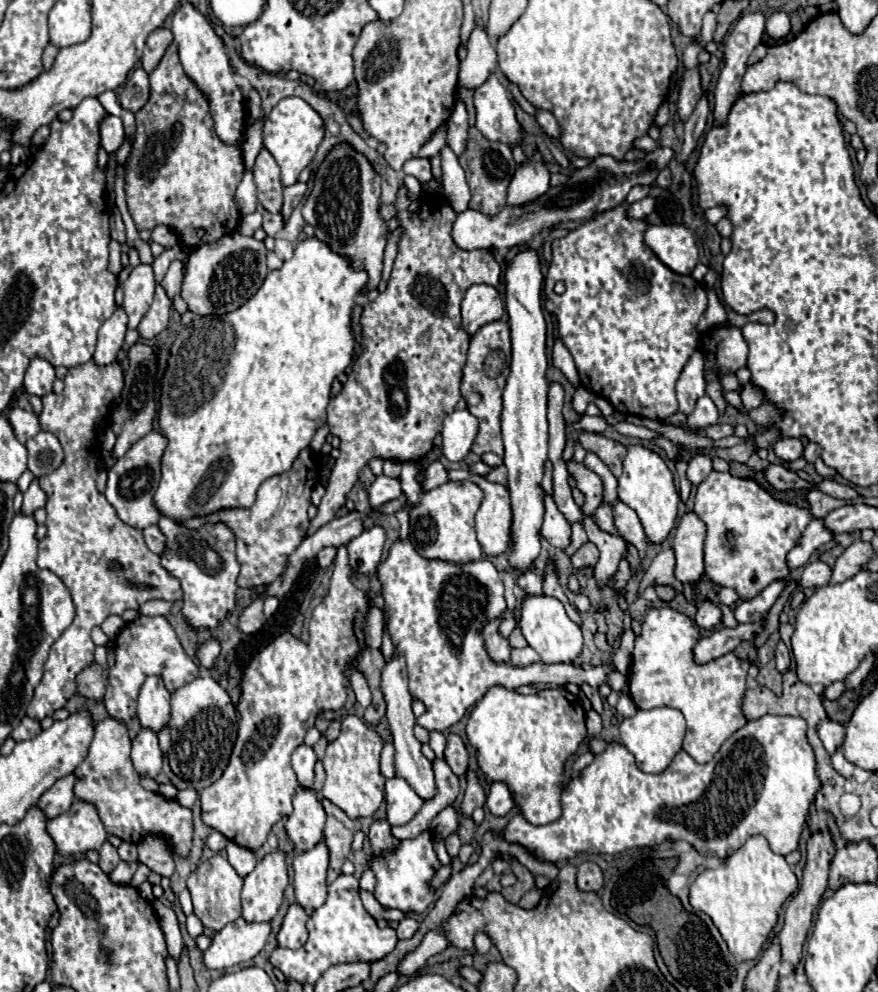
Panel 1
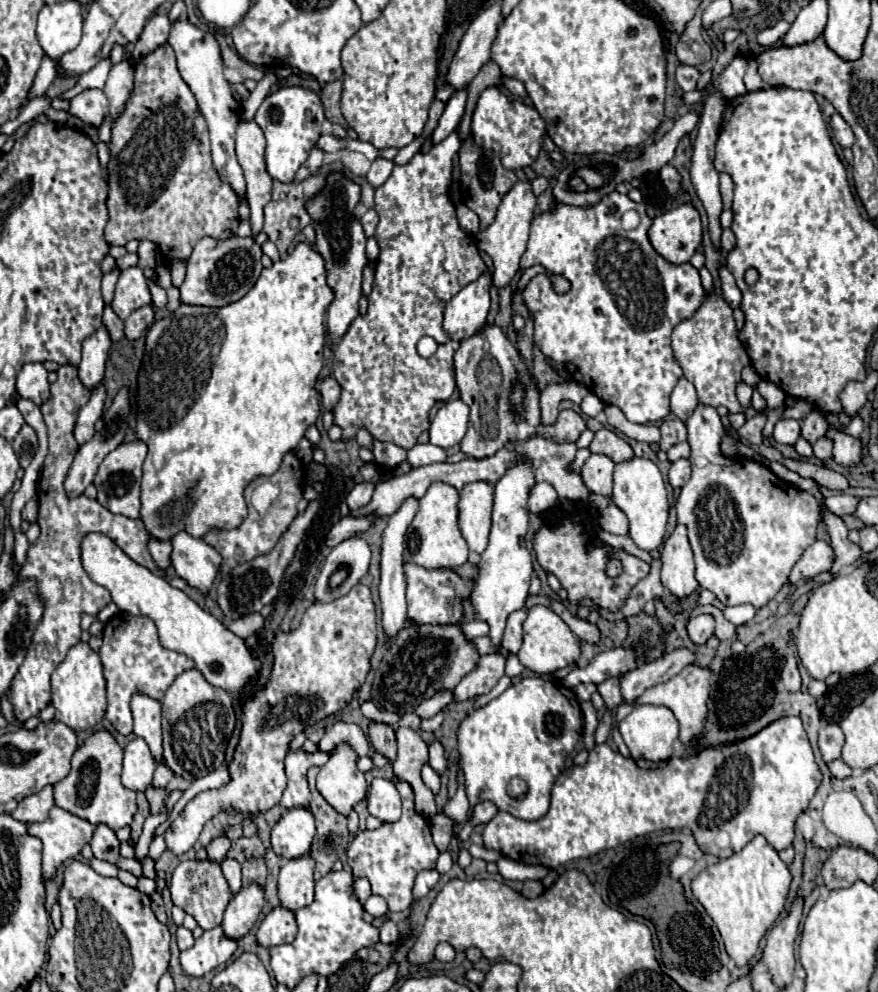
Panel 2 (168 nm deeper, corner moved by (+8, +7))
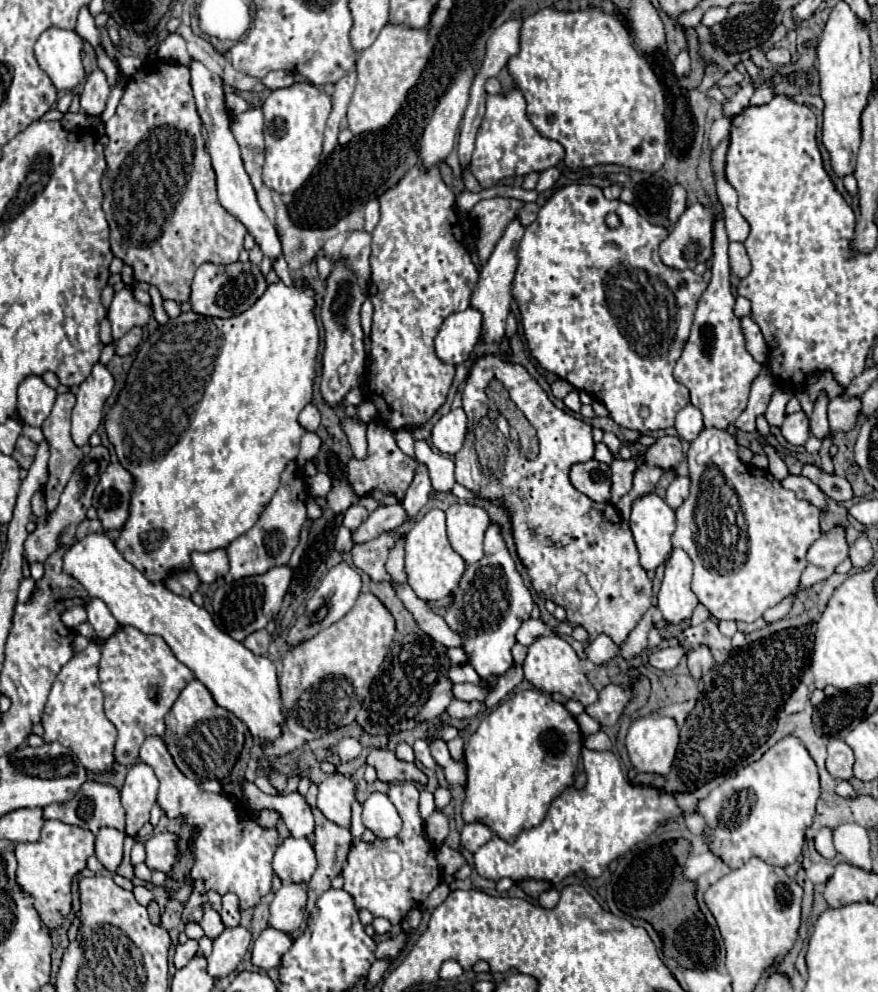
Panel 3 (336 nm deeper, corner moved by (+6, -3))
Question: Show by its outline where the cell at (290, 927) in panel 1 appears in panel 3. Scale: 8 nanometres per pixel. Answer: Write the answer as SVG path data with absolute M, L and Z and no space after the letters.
M268 926L252 946L252 962L258 968L270 970L280 964L282 954L292 948L292 936Z

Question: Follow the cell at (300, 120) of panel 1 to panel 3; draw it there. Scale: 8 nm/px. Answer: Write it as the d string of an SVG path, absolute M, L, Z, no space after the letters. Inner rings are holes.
M308 82L274 90L266 98L266 102L262 104L262 112L266 120L264 126L266 162L262 170L262 180L268 188L286 194L286 192L296 192L306 182L306 178L312 174L312 170L318 164L322 152L322 134L330 110L332 110L330 96L322 88L314 88ZM280 126L282 126L282 134L276 134Z

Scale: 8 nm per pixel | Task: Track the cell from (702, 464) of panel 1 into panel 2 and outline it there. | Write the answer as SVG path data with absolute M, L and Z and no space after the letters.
M678 460L672 464L668 472L668 482L672 488L682 488L690 478L690 462L688 460Z

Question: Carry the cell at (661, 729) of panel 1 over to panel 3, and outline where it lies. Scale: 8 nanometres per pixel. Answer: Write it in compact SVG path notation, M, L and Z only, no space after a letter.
M646 716L632 722L626 734L626 750L638 772L666 774L678 748L678 726L668 716Z

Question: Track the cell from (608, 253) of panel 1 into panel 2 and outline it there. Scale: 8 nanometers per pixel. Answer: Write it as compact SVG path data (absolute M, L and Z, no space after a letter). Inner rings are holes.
M612 192L612 194L606 194L596 206L564 206L564 204L556 204L552 210L548 212L540 212L538 216L534 216L532 220L532 228L530 228L530 240L528 240L528 248L520 260L520 270L526 270L530 266L544 266L546 272L554 272L554 274L562 274L570 280L572 284L572 290L566 292L566 294L556 294L548 276L546 274L536 274L528 286L524 288L522 292L522 300L526 304L526 308L530 310L530 314L534 314L534 342L536 346L542 350L542 354L546 358L552 358L554 362L560 362L568 368L568 372L572 374L572 378L580 384L584 384L590 392L594 392L604 404L612 404L612 406L618 406L624 416L630 420L630 422L636 422L636 424L654 424L654 422L660 422L662 418L666 418L670 414L670 394L676 386L676 382L682 378L682 368L680 364L674 360L672 356L672 348L670 348L670 336L672 336L672 330L676 324L680 324L682 320L690 318L702 304L704 300L704 288L702 288L702 282L700 282L700 274L698 270L692 266L692 264L670 264L668 260L664 260L650 244L648 240L648 228L652 226L652 218L648 218L646 214L646 206L640 202L632 202L626 194L620 194L620 192ZM608 208L616 208L616 214L608 214ZM626 210L636 210L640 214L640 224L638 228L634 230L624 230L622 224L620 224L620 212L626 212Z

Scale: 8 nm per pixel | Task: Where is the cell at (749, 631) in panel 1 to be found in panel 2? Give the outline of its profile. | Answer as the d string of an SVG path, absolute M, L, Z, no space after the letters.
M680 648L674 650L670 654L664 654L662 658L650 662L650 664L642 664L636 670L624 674L620 678L620 692L622 698L626 702L636 700L646 688L662 684L666 680L670 680L672 676L676 676L684 666L688 666L694 660L692 650L688 648Z

